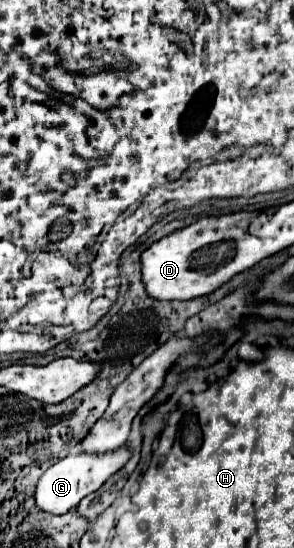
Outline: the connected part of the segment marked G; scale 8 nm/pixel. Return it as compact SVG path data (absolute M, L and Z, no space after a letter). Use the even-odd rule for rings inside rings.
M124 445L122 449L114 451L114 453L102 453L102 455L72 455L72 457L64 457L60 461L56 461L50 469L44 471L44 475L40 477L38 485L36 485L36 507L44 513L52 513L52 515L64 515L70 509L74 509L78 505L78 501L82 501L82 497L94 493L94 489L98 489L110 475L114 475L130 457L128 447Z

